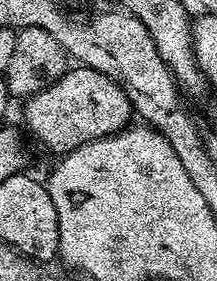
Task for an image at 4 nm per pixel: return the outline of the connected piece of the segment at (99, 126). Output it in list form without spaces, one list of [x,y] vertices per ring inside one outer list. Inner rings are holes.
[[[70,67],[52,87],[25,98],[25,132],[35,137],[50,153],[65,155],[101,137],[120,133],[131,124],[130,100],[115,81],[95,69]]]

